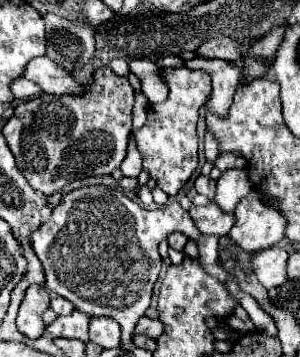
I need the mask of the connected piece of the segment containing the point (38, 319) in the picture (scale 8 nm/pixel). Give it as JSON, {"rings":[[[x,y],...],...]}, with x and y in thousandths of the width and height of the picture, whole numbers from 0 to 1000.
{"rings":[[[107,796],[87,824],[80,840],[67,852],[67,874],[53,891],[60,924],[100,947],[127,947],[147,930],[147,902],[140,902],[140,880],[153,874],[153,863],[167,857],[167,829],[153,818],[147,801]]]}

